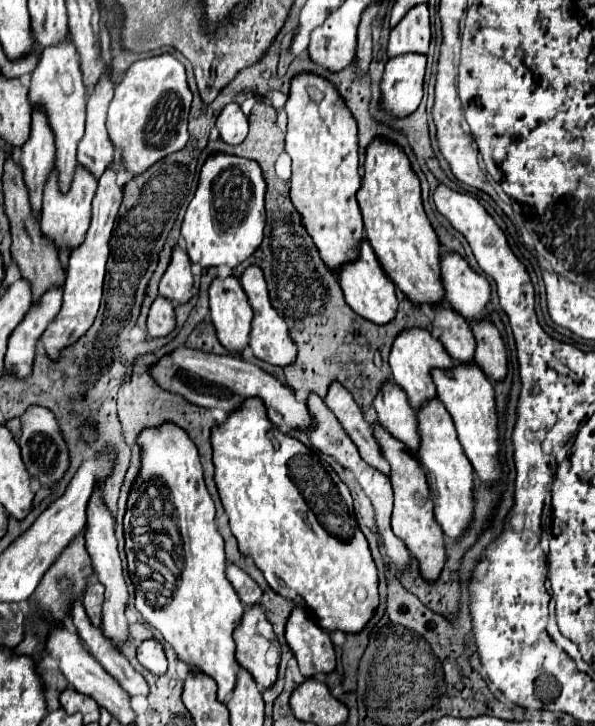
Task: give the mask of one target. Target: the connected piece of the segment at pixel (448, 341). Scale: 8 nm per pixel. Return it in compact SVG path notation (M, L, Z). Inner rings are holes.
M437 305L435 311L435 325L441 327L441 343L447 349L447 353L457 363L471 363L475 357L475 337L467 321L459 317L449 305Z

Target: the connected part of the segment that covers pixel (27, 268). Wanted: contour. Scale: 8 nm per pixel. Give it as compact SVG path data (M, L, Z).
M9 157L5 161L5 173L3 173L3 195L5 195L5 215L9 219L11 225L11 257L15 259L21 277L27 279L31 283L31 293L33 293L33 301L37 303L53 285L63 285L65 283L65 269L59 263L55 245L51 245L49 241L43 239L43 235L39 233L39 219L33 217L31 207L29 207L29 197L27 197L27 187L23 185L23 173L19 169L19 165Z

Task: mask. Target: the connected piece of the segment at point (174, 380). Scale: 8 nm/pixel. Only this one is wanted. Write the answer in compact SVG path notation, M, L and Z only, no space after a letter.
M181 347L171 355L163 357L157 365L153 365L151 375L159 385L163 385L163 389L181 395L199 407L217 407L231 413L237 411L245 399L259 397L267 409L269 421L275 427L287 425L289 429L307 431L313 423L313 417L307 407L307 399L297 399L295 391L283 385L275 375L263 371L253 363L243 361L241 357L213 355L213 353Z

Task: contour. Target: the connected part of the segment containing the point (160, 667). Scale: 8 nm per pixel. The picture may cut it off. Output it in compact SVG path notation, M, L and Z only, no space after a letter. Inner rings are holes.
M147 639L137 647L137 659L145 669L149 669L155 675L163 675L167 671L167 659L163 647L155 639Z

